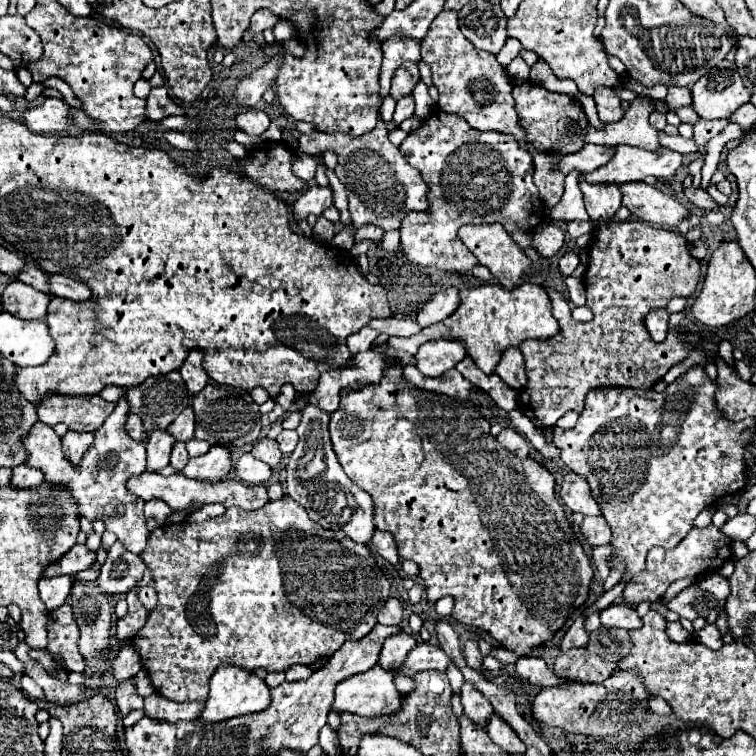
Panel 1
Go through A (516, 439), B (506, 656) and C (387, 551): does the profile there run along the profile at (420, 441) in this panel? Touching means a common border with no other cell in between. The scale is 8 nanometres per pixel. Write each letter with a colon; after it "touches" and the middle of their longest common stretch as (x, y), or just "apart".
A: touches (516, 456)
B: touches (509, 649)
C: touches (394, 539)

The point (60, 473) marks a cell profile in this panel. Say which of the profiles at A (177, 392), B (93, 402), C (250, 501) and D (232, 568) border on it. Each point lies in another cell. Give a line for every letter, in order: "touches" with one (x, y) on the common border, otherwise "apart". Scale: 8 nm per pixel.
A: touches (128, 403)
B: touches (106, 418)
C: touches (132, 491)
D: touches (146, 542)

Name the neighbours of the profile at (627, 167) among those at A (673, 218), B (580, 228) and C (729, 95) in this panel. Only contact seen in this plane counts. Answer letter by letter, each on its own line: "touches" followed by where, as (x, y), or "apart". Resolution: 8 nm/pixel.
A: touches (632, 181)
B: apart
C: apart

